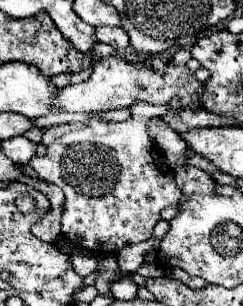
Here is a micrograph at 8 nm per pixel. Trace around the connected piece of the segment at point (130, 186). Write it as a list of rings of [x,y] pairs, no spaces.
[[[138,103],[130,109],[134,115],[124,123],[68,123],[54,125],[44,133],[42,145],[46,147],[46,155],[32,157],[30,167],[42,181],[54,183],[64,191],[66,203],[62,209],[62,235],[74,245],[80,245],[92,253],[116,253],[130,243],[146,241],[152,237],[154,225],[160,221],[160,211],[180,201],[182,191],[176,187],[170,167],[164,163],[148,135],[148,121],[156,117],[154,109],[158,115],[170,111],[168,105]]]

